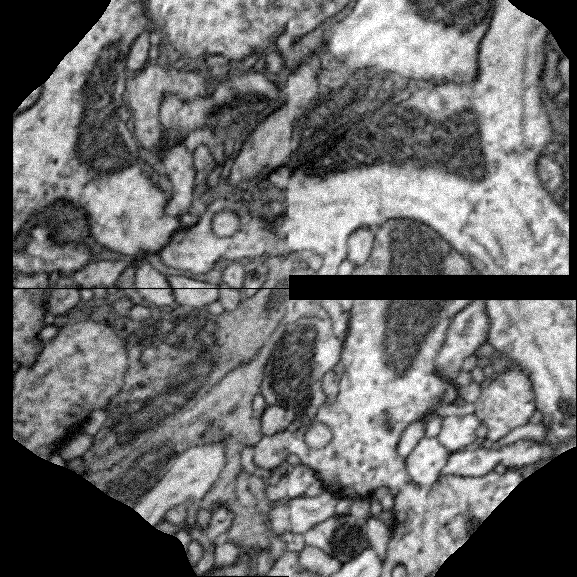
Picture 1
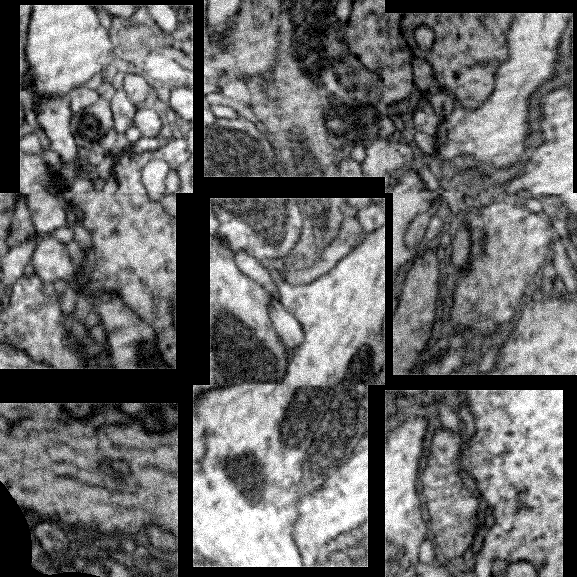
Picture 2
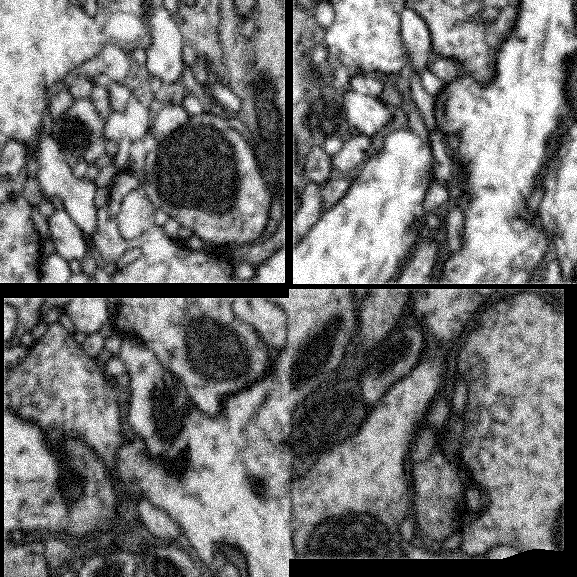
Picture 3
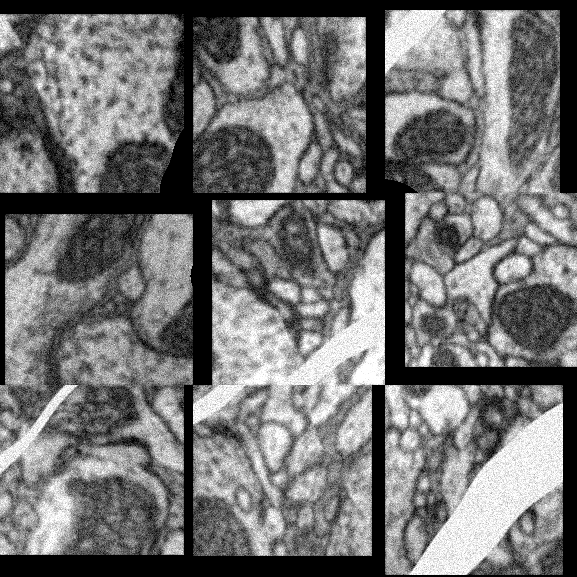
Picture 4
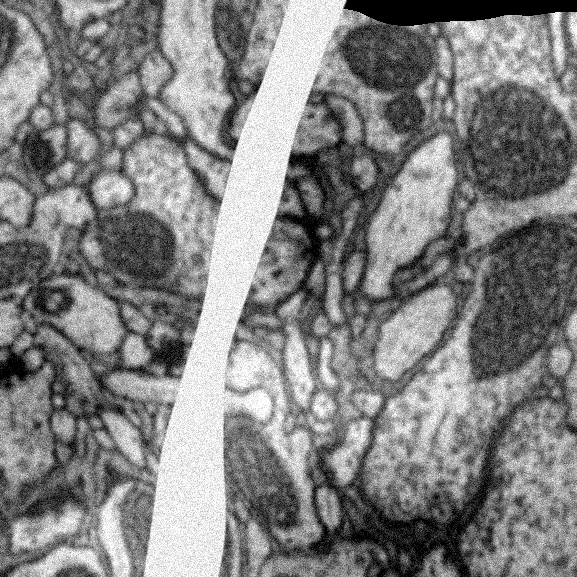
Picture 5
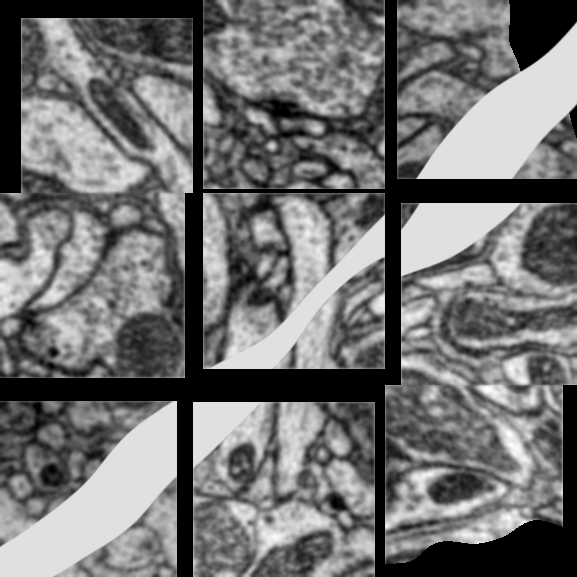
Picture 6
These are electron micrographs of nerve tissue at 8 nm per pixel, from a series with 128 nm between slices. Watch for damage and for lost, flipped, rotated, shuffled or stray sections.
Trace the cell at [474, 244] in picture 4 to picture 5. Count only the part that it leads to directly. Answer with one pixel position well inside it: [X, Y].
[64, 175]

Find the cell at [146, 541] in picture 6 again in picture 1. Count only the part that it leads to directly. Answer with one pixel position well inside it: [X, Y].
[424, 463]

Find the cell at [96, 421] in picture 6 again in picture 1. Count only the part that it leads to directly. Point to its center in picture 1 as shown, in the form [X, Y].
[274, 416]

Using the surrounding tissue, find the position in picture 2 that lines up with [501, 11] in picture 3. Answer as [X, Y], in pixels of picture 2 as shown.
[494, 62]

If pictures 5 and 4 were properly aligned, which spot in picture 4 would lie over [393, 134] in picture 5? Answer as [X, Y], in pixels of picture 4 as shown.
[353, 205]

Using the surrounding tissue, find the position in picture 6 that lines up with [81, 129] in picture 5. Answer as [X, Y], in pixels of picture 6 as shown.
[24, 429]

